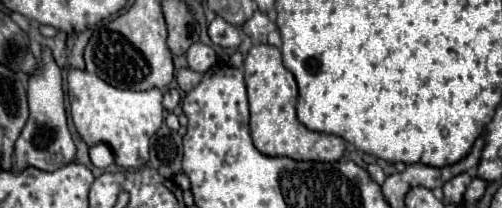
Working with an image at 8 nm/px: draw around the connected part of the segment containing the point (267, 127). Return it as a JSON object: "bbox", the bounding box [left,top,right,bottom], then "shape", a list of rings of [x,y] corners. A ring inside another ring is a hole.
{"bbox":[244,44,346,162],"shape":[[[254,44],[244,58],[244,78],[250,100],[250,134],[258,152],[266,156],[286,156],[300,162],[338,162],[344,156],[346,142],[334,134],[308,130],[296,118],[298,86],[282,64],[282,54],[276,46]]]}

